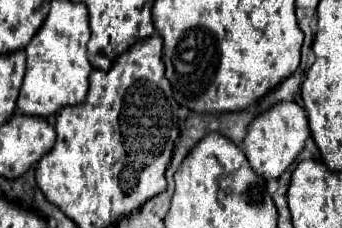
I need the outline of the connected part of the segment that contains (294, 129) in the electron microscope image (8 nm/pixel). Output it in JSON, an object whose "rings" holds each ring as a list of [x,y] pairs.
{"rings":[[[279,102],[249,124],[245,136],[245,156],[257,176],[265,180],[279,178],[299,156],[309,136],[311,130],[307,124],[305,110],[297,102]]]}

